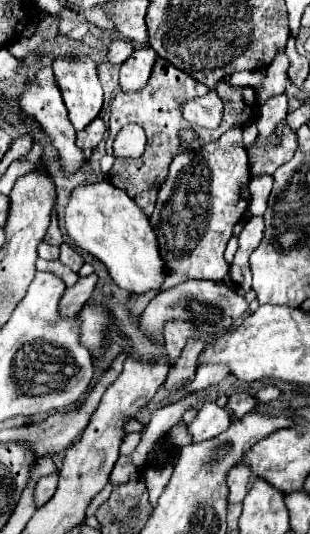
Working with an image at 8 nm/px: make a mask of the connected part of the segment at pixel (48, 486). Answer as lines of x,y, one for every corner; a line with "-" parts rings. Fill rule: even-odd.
52,473
52,475
48,475
48,477
42,477
42,479
38,481
38,487
36,487
36,493
34,493
34,499
36,499
36,505
38,505
38,507
40,507
42,503
46,503
46,501
54,495
56,483
58,483
58,475
56,475
56,473

